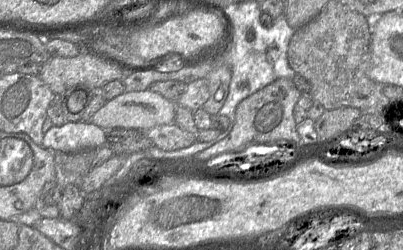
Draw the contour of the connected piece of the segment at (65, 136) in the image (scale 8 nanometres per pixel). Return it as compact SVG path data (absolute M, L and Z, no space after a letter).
M66 122L62 126L52 126L43 137L42 146L52 152L73 153L78 147L99 147L106 140L106 131L91 122Z

